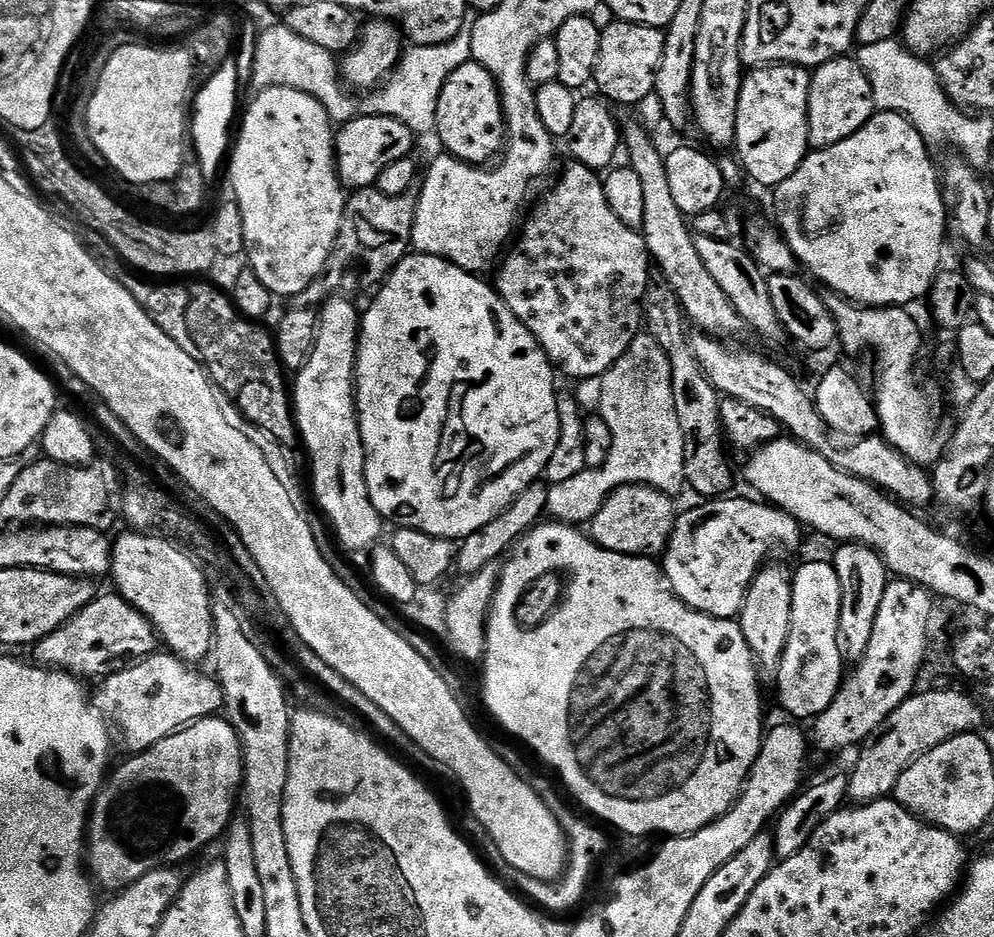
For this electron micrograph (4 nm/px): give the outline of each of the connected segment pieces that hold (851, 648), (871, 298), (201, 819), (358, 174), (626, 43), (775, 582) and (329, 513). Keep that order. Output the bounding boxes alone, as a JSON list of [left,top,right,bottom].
[[830,542,890,666],[774,111,950,308],[86,715,244,890],[334,116,417,189],[594,19,664,105],[738,563,794,669],[294,298,386,552]]

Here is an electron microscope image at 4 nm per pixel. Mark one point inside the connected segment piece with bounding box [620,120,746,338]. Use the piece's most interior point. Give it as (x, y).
(671, 243)

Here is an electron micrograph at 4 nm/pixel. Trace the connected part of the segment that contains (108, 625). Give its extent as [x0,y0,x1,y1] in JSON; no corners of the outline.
[34,594,158,678]

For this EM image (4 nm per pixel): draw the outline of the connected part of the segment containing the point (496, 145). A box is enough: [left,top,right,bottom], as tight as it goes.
[434,62,506,166]

